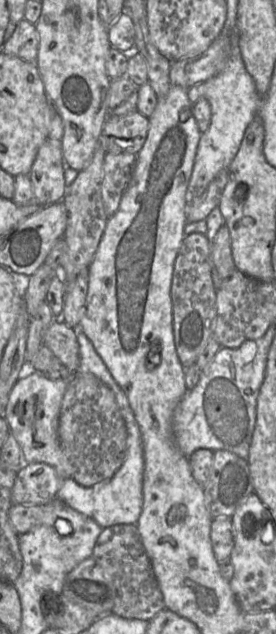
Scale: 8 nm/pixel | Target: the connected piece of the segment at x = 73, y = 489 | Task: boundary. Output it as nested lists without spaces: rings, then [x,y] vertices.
[[[80,328],[77,329],[77,340],[79,343],[80,364],[76,372],[91,373],[106,384],[115,395],[127,429],[126,456],[122,466],[113,477],[92,487],[83,487],[72,477],[62,481],[57,493],[57,499],[81,514],[92,518],[103,529],[118,524],[136,524],[143,508],[144,451],[141,431],[125,392],[96,352],[92,342]]]

